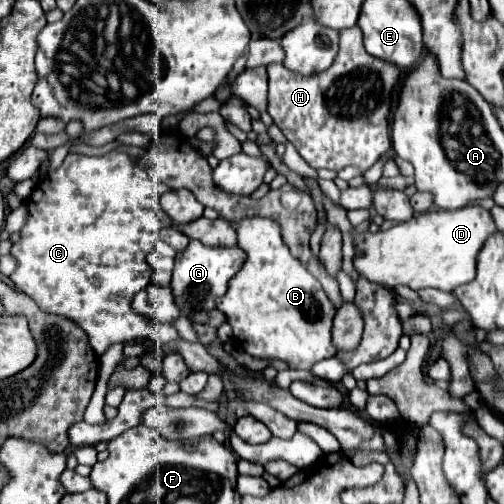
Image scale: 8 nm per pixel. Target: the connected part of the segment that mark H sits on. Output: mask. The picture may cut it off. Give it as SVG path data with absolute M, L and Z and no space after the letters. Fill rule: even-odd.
M358 26L340 30L340 52L334 64L318 74L292 74L284 64L270 64L270 92L268 92L268 114L274 124L282 130L282 134L296 146L298 154L314 168L342 170L344 166L358 166L366 172L372 164L378 162L382 154L392 148L390 142L390 110L392 110L392 94L400 80L400 70L390 66L380 58L372 58L362 44L362 30Z

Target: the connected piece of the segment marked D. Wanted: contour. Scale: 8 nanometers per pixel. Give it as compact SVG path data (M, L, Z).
M466 206L460 210L426 212L404 224L392 226L388 232L364 232L356 238L354 268L376 284L406 284L412 290L438 288L454 292L456 286L476 278L476 260L488 236L496 234L492 214L482 206Z

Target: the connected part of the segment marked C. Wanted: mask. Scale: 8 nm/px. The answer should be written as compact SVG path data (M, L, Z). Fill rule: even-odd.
M110 152L103 156L70 154L58 170L54 170L26 200L30 216L20 230L22 240L12 246L12 256L18 260L16 272L10 280L16 288L36 300L36 304L52 314L62 314L78 322L90 338L90 346L100 356L114 342L128 342L134 338L154 338L160 342L170 340L168 328L154 324L154 320L138 316L130 308L132 296L146 288L152 276L152 268L146 262L148 252L158 240L158 232L164 226L172 226L170 216L158 202L158 186L150 178L148 170L134 166L132 158L122 152Z

